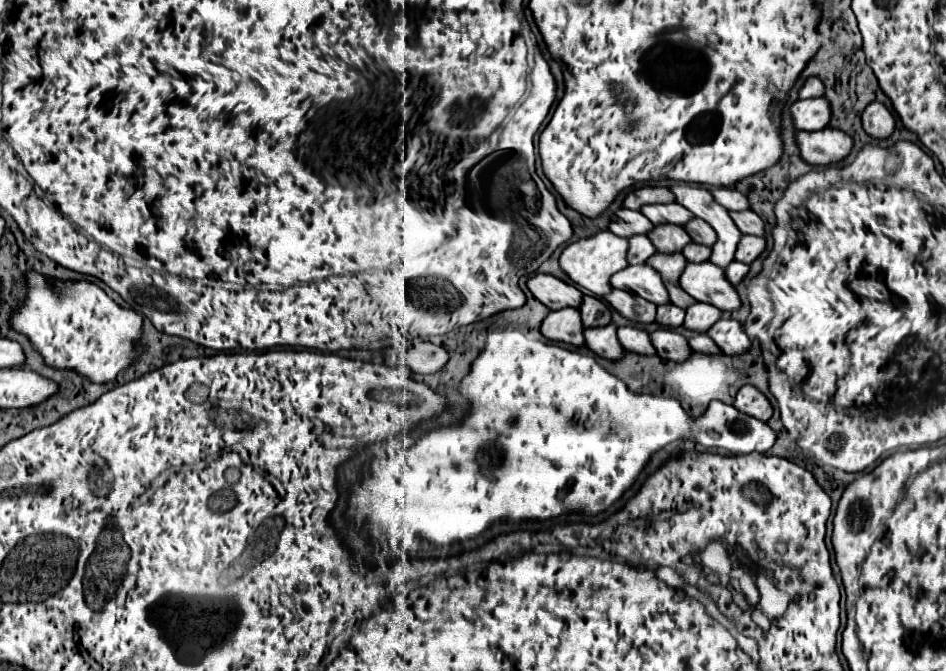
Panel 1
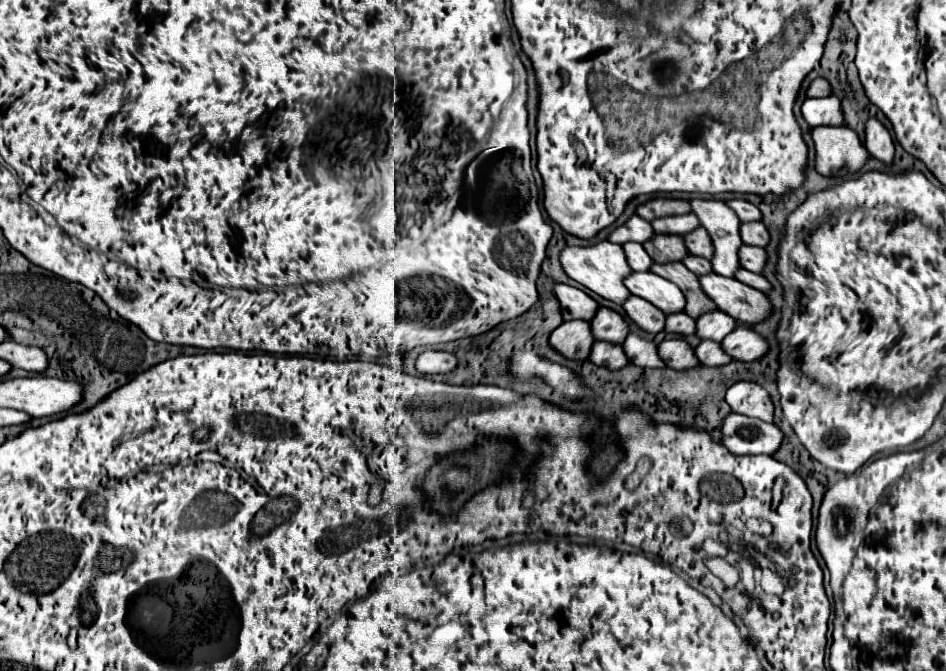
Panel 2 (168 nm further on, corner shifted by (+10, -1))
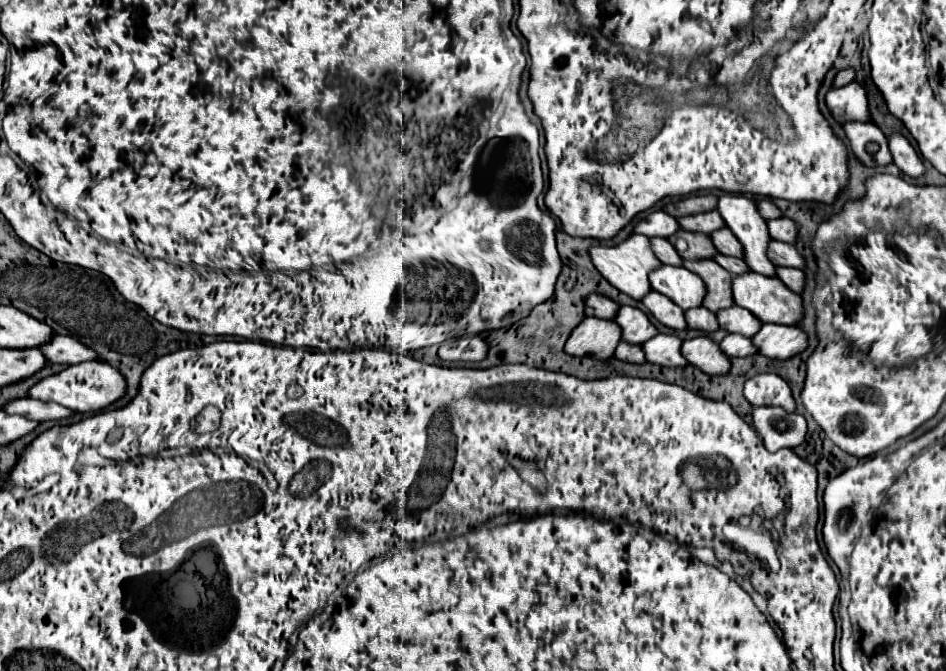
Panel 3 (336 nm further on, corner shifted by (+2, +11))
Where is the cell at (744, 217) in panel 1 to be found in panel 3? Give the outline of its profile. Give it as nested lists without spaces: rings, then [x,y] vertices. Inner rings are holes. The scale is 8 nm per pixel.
[[[781,217],[781,219],[771,219],[767,221],[769,225],[769,233],[773,239],[783,241],[783,243],[795,243],[797,241],[797,223],[793,219]]]

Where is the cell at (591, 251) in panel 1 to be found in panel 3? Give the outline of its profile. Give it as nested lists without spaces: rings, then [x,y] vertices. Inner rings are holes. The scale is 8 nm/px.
[[[631,235],[627,241],[623,241],[617,247],[603,247],[603,245],[595,245],[589,249],[591,261],[593,265],[599,269],[599,273],[613,285],[617,287],[621,293],[633,297],[635,301],[641,301],[649,291],[651,291],[651,283],[649,283],[649,273],[657,267],[661,267],[663,263],[655,257],[653,249],[651,249],[651,241],[645,235]]]

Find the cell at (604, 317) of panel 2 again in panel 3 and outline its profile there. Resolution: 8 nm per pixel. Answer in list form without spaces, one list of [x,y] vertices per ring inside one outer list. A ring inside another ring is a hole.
[[[621,307],[615,321],[623,329],[623,341],[631,345],[643,345],[649,341],[649,337],[655,337],[659,333],[647,315],[637,307]]]

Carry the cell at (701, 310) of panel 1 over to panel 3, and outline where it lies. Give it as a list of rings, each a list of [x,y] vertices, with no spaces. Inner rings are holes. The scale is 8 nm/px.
[[[733,305],[729,309],[723,309],[717,313],[719,325],[721,329],[729,331],[729,333],[741,333],[745,337],[753,337],[757,333],[757,329],[761,329],[761,321],[747,309]]]

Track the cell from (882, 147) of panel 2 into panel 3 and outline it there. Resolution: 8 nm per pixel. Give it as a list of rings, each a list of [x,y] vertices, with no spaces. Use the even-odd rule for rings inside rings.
[[[893,133],[889,137],[889,149],[891,149],[891,155],[893,155],[893,163],[905,175],[917,179],[917,177],[921,177],[925,173],[921,157],[917,157],[915,149],[909,145],[909,141],[901,133]]]

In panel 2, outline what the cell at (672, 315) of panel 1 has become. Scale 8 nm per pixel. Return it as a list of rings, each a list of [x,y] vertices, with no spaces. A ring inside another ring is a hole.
[[[673,313],[665,319],[665,331],[667,333],[679,333],[679,335],[693,335],[695,333],[695,321],[687,313]]]

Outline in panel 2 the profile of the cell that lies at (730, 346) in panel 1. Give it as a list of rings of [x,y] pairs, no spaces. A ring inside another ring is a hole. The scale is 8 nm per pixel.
[[[739,325],[733,333],[729,333],[729,337],[721,339],[721,347],[737,361],[755,361],[755,357],[759,359],[767,351],[767,341],[749,327]]]

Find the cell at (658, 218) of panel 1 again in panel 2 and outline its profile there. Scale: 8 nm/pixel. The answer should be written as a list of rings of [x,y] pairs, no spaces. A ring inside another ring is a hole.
[[[693,213],[685,215],[669,215],[669,217],[659,217],[651,223],[655,233],[673,233],[673,235],[685,235],[693,229],[699,227],[699,219]]]

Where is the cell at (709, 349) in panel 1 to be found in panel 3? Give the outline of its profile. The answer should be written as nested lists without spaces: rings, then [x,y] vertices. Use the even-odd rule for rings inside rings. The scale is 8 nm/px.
[[[727,335],[719,345],[729,357],[749,357],[757,353],[757,347],[751,343],[751,339],[743,335]]]

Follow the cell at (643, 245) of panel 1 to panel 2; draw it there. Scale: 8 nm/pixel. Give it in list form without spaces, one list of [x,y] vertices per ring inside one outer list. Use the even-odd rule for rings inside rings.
[[[629,241],[629,243],[623,245],[623,249],[625,249],[627,263],[629,263],[629,267],[631,267],[633,271],[647,271],[647,269],[651,267],[653,261],[651,261],[651,257],[645,253],[645,249],[643,249],[641,243]]]

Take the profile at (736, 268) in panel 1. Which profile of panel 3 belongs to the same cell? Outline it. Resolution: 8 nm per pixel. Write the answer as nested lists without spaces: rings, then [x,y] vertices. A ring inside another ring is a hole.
[[[777,267],[777,277],[795,293],[801,293],[805,287],[805,273],[801,269],[789,269],[789,267]]]

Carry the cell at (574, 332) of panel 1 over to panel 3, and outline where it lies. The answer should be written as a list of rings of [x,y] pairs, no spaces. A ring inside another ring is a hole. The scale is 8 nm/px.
[[[587,317],[577,329],[573,329],[565,351],[569,355],[591,355],[595,359],[613,357],[617,345],[621,343],[621,327],[615,321],[605,321],[597,317]]]

